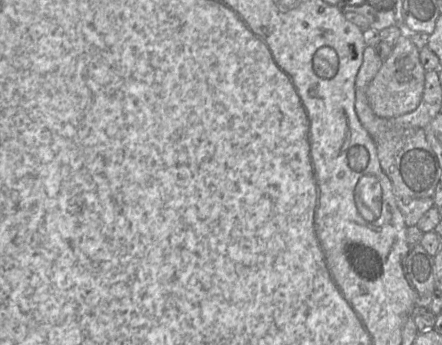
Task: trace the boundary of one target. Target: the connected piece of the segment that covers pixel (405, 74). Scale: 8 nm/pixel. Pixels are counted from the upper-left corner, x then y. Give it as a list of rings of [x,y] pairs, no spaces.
[[[404,33],[394,45],[390,56],[384,60],[380,70],[368,85],[366,95],[372,111],[379,117],[398,117],[414,111],[420,104],[424,86],[425,73],[420,62],[420,50]]]

